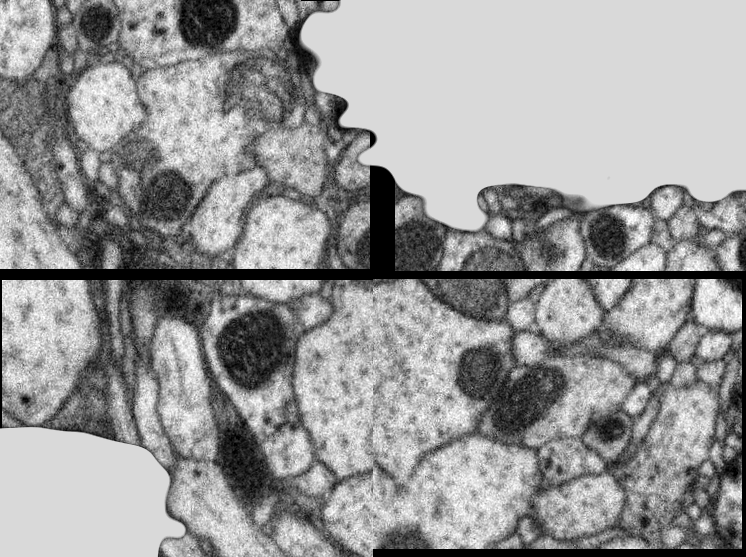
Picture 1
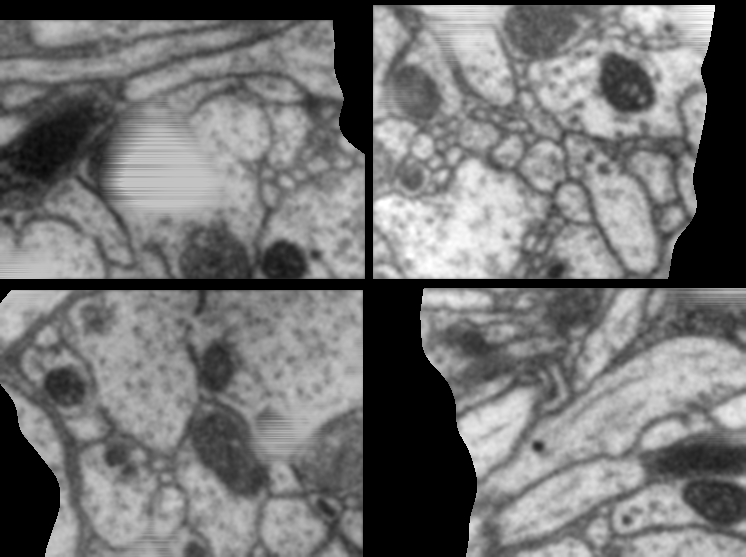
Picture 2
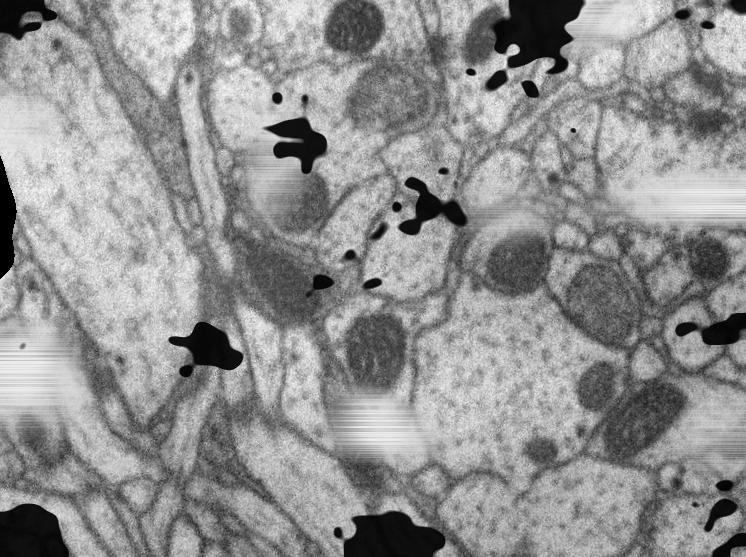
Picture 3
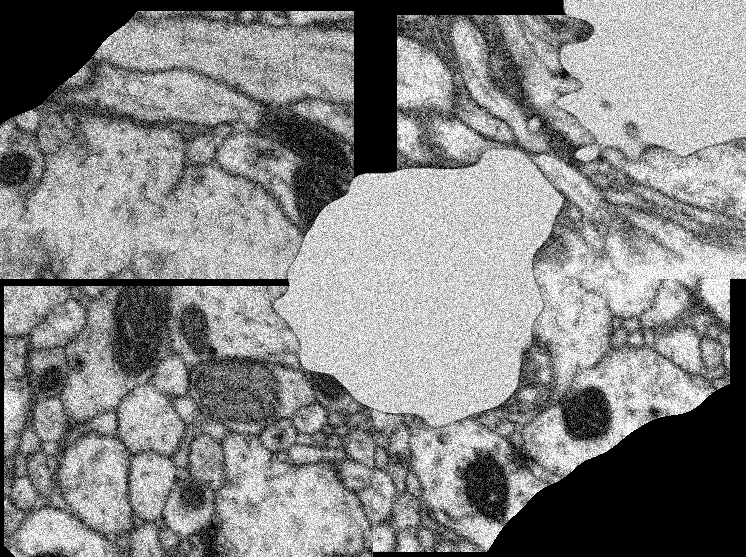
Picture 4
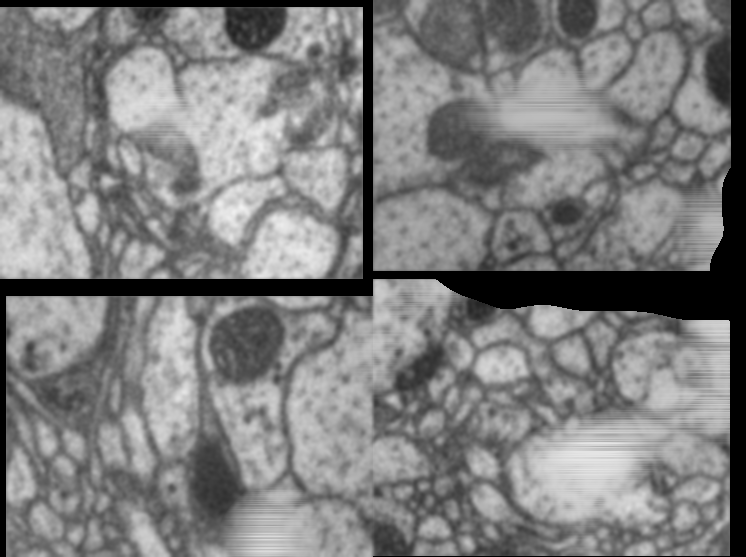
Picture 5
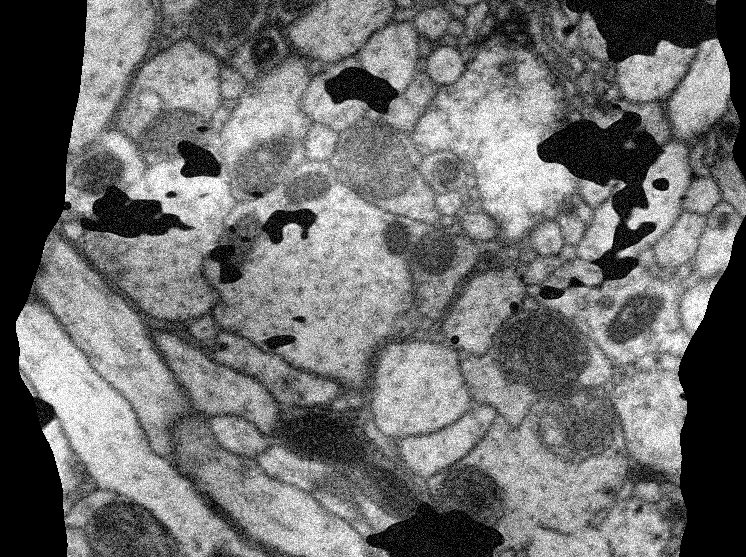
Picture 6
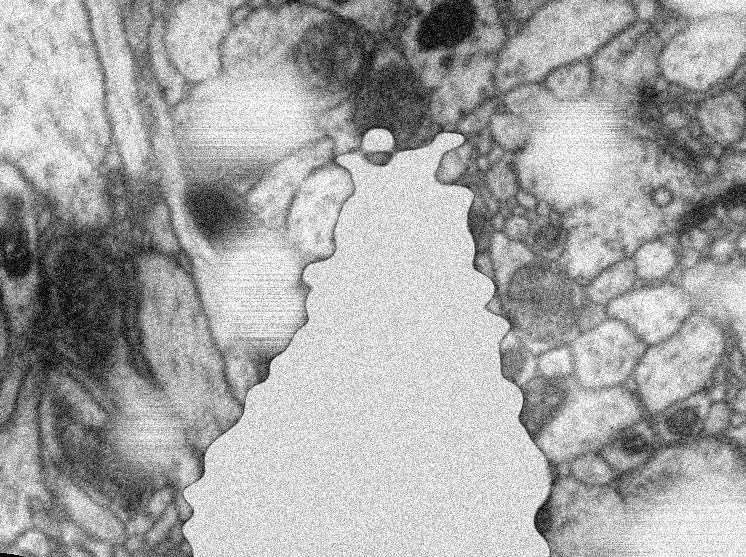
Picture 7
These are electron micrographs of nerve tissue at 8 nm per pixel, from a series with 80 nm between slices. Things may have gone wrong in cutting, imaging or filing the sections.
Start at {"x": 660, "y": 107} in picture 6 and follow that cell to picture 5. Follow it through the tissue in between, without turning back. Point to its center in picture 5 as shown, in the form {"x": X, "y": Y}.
{"x": 572, "y": 355}

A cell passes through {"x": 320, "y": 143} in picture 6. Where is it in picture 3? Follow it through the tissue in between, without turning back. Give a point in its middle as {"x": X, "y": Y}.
{"x": 648, "y": 364}

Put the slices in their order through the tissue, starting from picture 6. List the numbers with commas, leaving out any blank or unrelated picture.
6, 7, 2, 4, 3, 1, 5

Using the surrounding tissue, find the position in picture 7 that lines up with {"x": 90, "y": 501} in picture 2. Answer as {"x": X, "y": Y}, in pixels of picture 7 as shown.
{"x": 585, "y": 551}

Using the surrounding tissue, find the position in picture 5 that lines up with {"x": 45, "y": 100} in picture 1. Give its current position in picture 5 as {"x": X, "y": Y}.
{"x": 81, "y": 67}

